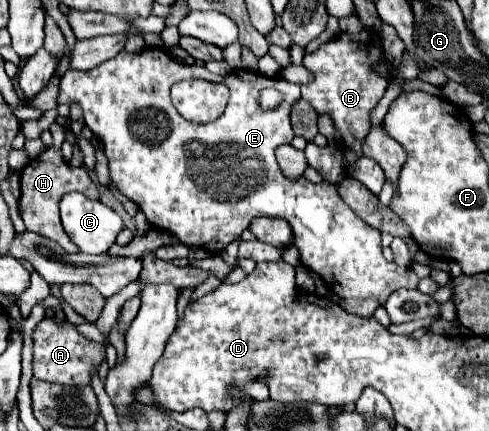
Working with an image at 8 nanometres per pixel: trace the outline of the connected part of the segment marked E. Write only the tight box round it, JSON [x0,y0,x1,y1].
[57,47,419,303]

